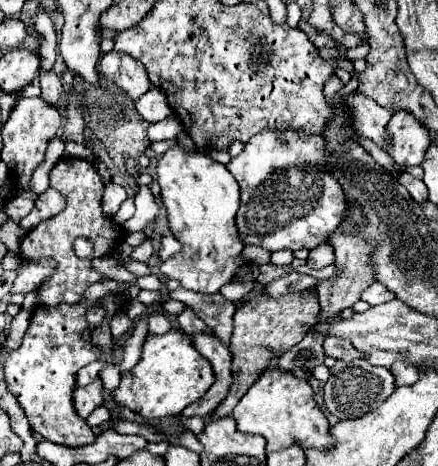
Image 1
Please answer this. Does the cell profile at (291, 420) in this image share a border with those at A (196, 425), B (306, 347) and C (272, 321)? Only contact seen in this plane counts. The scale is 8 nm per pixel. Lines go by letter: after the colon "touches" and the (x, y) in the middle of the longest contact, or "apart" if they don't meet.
A: apart
B: touches (292, 373)
C: touches (248, 389)

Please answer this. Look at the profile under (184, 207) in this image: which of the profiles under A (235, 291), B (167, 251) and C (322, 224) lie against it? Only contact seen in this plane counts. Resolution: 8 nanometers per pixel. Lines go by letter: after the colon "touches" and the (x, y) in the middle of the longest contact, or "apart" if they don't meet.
A: touches (224, 285)
B: touches (177, 240)
C: touches (239, 204)

